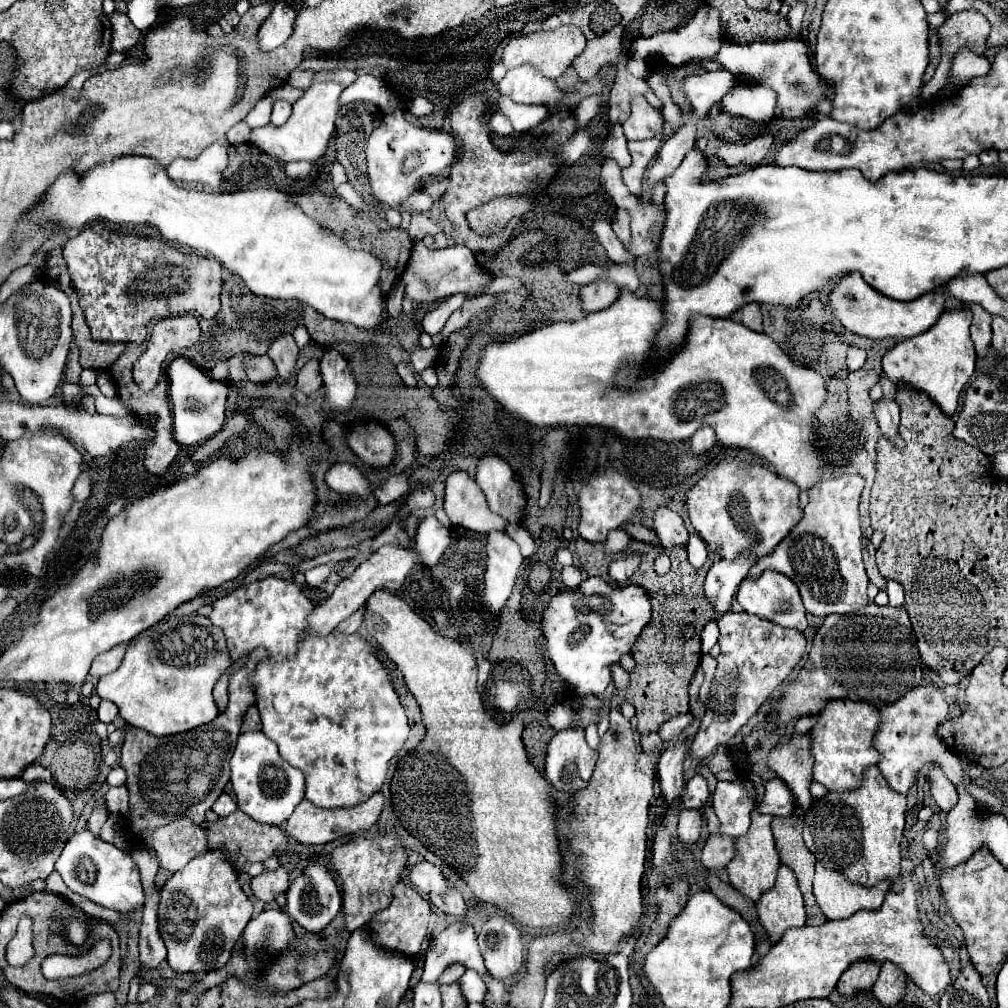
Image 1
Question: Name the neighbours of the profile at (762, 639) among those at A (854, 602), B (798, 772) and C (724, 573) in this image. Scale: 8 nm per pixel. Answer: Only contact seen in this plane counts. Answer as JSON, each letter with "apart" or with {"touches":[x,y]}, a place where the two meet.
{"A":"apart","B":"apart","C":{"touches":[723,615]}}

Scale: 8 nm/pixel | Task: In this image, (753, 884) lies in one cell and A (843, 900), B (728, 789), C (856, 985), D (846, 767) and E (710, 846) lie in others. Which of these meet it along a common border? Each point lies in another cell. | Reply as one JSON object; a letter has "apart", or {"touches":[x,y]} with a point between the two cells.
{"A":"apart","B":{"touches":[748,826]},"C":"apart","D":"apart","E":{"touches":[734,854]}}

